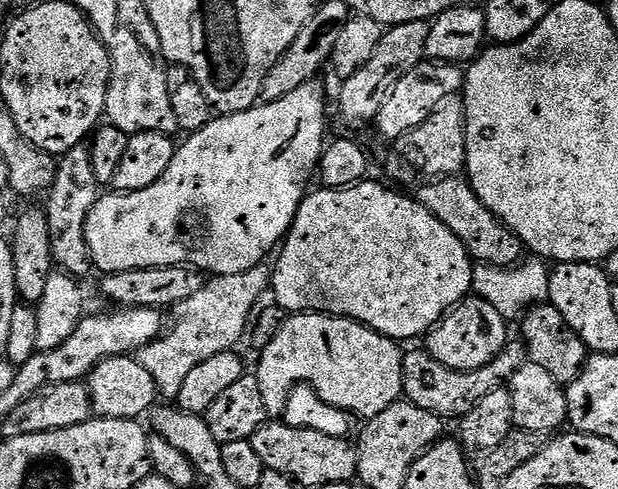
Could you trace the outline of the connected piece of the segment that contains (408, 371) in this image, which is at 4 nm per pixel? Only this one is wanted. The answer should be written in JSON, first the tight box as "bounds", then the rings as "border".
{"bounds":[402,338,528,422],"border":[[[518,338],[511,339],[502,352],[496,354],[492,362],[488,362],[488,366],[480,366],[476,370],[452,370],[444,366],[444,362],[437,360],[433,354],[427,352],[425,347],[418,346],[415,352],[407,351],[402,357],[402,391],[405,399],[412,401],[416,406],[424,406],[424,410],[432,410],[432,414],[441,416],[443,421],[458,422],[464,414],[468,414],[468,410],[472,410],[472,406],[476,406],[476,402],[480,402],[480,398],[484,398],[492,390],[507,387],[511,378],[516,374],[516,370],[520,370],[520,366],[526,363],[528,363],[526,346]]]}

